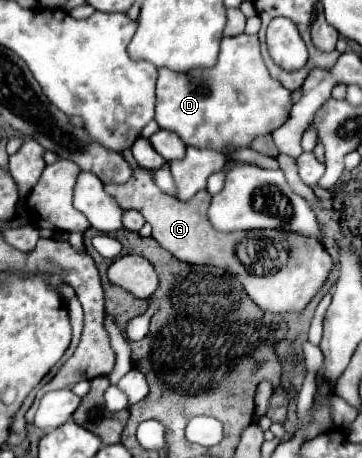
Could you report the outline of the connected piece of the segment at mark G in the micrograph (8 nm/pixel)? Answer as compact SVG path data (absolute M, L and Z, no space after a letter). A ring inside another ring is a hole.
M136 170L126 184L108 184L104 190L122 210L138 210L152 226L152 238L178 260L190 264L212 264L234 274L262 312L302 314L334 270L334 260L320 244L286 230L216 232L206 216L212 200L206 190L200 190L188 202L180 202L174 196L164 194L154 184L148 170Z

